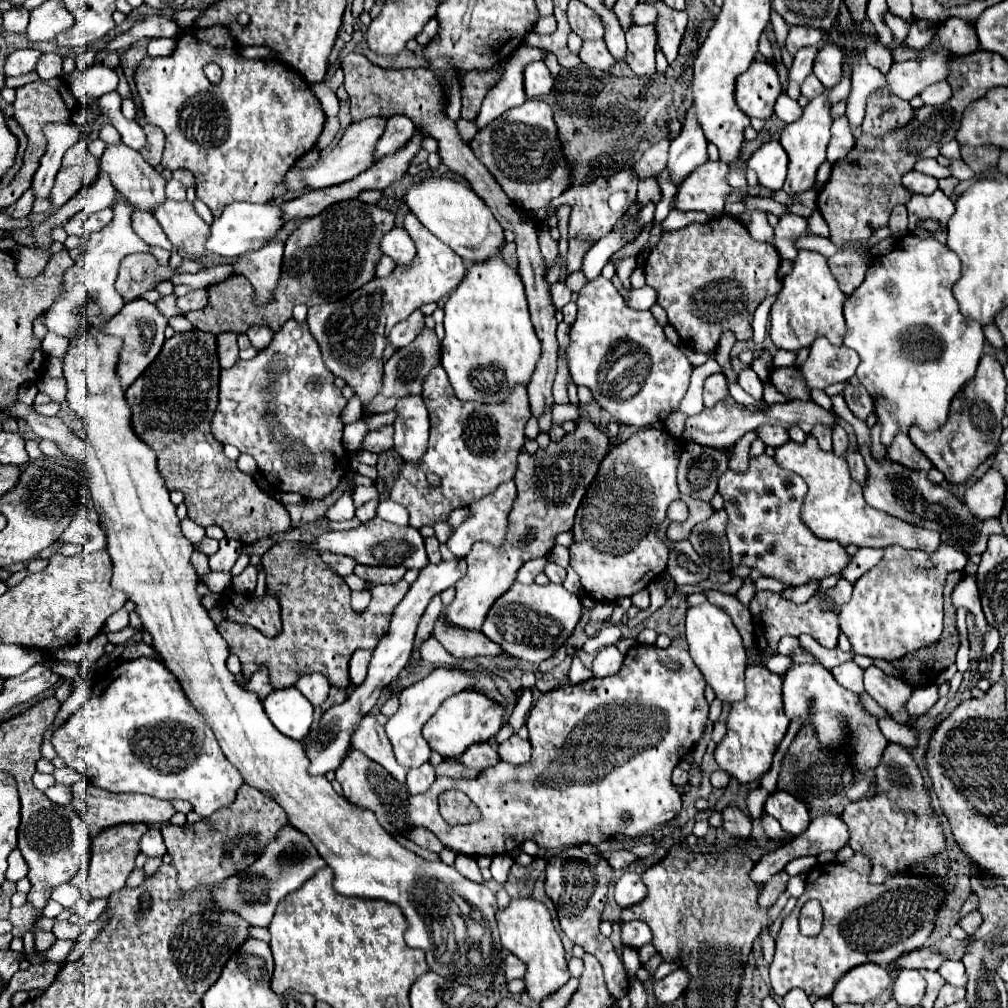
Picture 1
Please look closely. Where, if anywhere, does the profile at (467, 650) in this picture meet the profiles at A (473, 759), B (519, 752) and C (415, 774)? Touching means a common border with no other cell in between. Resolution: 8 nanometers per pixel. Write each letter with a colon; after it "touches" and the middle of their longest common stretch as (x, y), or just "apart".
A: apart
B: apart
C: apart

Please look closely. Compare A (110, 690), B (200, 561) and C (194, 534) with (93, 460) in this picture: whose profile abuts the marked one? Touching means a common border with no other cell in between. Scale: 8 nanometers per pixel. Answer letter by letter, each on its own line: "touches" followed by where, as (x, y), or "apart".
A: touches (204, 720)
B: touches (193, 565)
C: touches (185, 535)

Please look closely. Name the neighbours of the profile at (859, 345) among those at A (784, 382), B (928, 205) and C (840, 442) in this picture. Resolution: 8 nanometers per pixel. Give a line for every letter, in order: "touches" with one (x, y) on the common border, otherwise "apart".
A: apart
B: touches (926, 237)
C: apart

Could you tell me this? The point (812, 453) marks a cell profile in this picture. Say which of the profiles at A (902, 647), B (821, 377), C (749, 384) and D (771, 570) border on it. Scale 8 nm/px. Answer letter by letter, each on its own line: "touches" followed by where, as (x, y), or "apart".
A: touches (914, 549)
B: apart
C: apart
D: touches (802, 504)

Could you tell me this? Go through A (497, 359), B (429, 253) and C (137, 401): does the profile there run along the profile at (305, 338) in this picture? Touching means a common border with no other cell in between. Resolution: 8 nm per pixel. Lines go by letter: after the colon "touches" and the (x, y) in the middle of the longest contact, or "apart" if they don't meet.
A: apart
B: touches (319, 350)
C: touches (215, 411)

